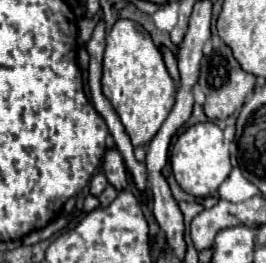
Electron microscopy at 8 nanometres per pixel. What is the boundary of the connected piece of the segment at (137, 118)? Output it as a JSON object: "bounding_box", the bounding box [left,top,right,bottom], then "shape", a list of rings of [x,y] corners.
{"bounding_box":[102,20,176,144],"shape":[[[116,20],[106,34],[102,66],[102,92],[116,108],[132,144],[148,144],[168,118],[176,98],[176,86],[164,66],[162,52],[138,22]]]}

